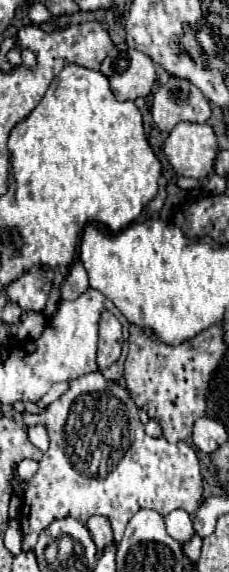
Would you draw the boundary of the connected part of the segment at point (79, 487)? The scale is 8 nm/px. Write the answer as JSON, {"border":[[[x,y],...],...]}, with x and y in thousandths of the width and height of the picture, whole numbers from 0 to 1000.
{"border":[[[393,650],[306,668],[288,689],[227,703],[192,724],[105,720],[114,745],[192,741],[218,762],[218,783],[175,804],[175,818],[140,839],[114,843],[105,881],[87,892],[96,962],[140,965],[166,934],[201,927],[236,909],[314,902],[349,913],[402,902],[463,902],[480,909],[498,944],[524,948],[559,909],[611,888],[664,888],[699,902],[734,902],[751,892],[812,892],[847,899],[882,878],[882,832],[865,797],[812,773],[742,776],[725,766],[655,766],[629,759],[629,741],[603,731],[603,710],[576,703],[559,682],[524,668],[472,668],[437,650]]]}

